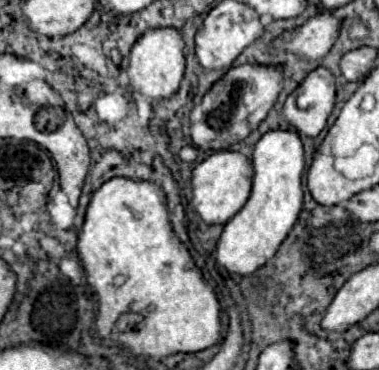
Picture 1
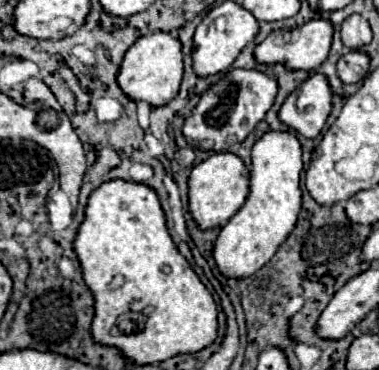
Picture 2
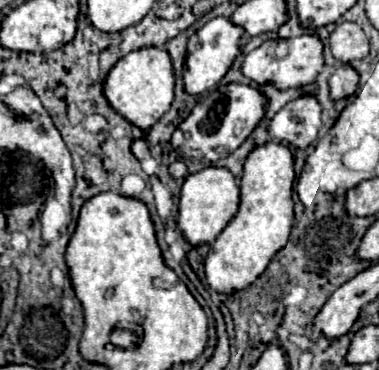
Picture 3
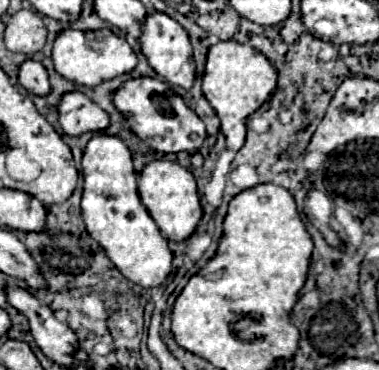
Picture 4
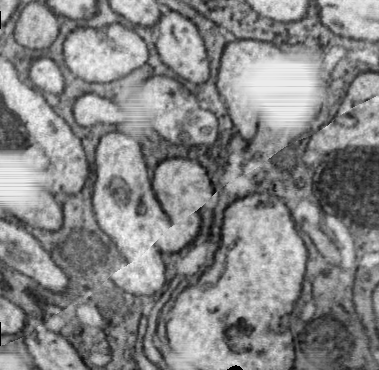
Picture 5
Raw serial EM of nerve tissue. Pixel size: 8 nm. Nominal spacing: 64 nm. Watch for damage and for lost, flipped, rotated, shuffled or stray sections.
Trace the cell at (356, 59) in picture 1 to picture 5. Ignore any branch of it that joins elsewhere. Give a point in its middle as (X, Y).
(43, 73)

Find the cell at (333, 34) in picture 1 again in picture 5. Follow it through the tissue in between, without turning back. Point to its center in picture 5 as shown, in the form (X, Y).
(93, 54)

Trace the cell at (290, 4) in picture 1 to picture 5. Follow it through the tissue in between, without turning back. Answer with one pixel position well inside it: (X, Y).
(133, 4)

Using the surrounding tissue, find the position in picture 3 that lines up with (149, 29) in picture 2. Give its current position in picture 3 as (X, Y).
(144, 40)

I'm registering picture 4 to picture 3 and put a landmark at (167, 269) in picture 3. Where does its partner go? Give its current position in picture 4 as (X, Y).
(206, 258)

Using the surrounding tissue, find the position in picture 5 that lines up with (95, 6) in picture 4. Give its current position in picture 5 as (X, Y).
(104, 0)

